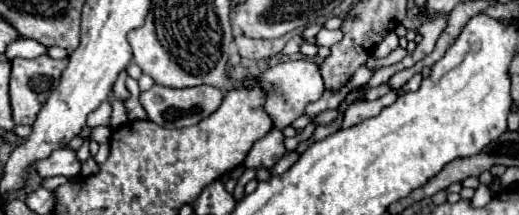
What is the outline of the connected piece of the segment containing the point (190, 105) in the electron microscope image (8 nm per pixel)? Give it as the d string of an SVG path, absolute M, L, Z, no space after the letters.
M153 85L149 91L141 93L141 105L147 111L149 121L161 125L161 127L191 127L209 117L223 101L223 91L211 85L199 85L199 87L187 87L187 89L171 89L163 85Z

